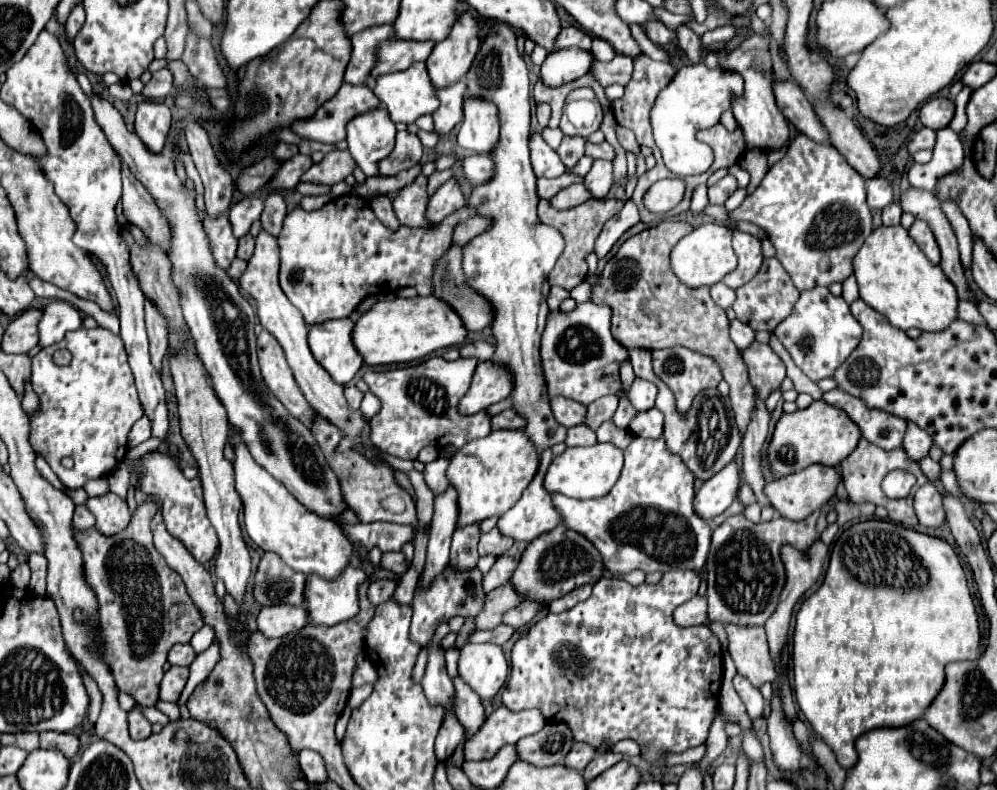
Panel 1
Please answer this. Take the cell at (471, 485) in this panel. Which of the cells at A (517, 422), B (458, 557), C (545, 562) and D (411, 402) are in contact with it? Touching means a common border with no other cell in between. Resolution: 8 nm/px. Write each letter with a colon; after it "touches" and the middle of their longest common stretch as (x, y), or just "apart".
A: touches (508, 428)
B: touches (468, 524)
C: apart
D: touches (475, 439)

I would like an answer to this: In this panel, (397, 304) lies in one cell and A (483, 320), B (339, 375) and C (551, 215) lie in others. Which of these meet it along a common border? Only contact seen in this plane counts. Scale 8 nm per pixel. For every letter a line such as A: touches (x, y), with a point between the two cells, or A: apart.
A: touches (452, 311)
B: touches (352, 345)
C: apart

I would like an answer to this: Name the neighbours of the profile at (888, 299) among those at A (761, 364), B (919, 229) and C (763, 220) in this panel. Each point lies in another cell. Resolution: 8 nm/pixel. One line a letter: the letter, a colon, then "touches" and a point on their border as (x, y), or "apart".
A: apart
B: touches (921, 249)
C: touches (859, 249)

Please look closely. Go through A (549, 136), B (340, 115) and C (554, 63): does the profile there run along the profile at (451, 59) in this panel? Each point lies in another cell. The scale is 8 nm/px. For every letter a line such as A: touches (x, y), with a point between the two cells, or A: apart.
A: apart
B: apart
C: apart

